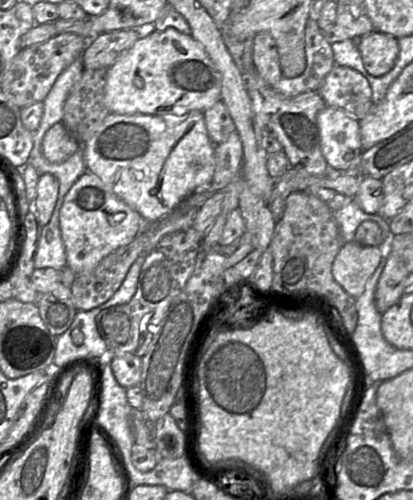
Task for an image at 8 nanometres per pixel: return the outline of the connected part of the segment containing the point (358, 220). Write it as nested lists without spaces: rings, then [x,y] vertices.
[[[350,198],[342,208],[333,211],[333,216],[338,224],[343,245],[354,240],[356,229],[367,220],[377,223],[386,237],[391,237],[389,220],[378,212],[372,214],[364,212],[354,198]]]

